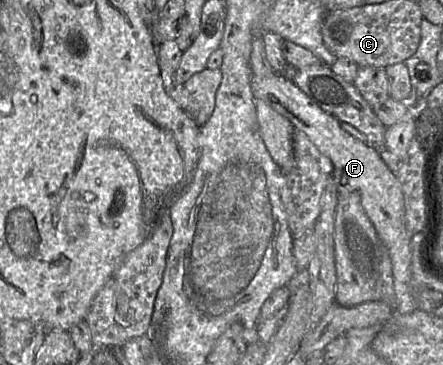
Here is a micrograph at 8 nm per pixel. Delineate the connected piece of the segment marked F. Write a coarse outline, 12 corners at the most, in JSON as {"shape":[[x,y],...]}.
{"shape":[[252,73],[263,100],[356,192],[389,250],[393,310],[417,309],[411,237],[396,173],[291,79]]}

